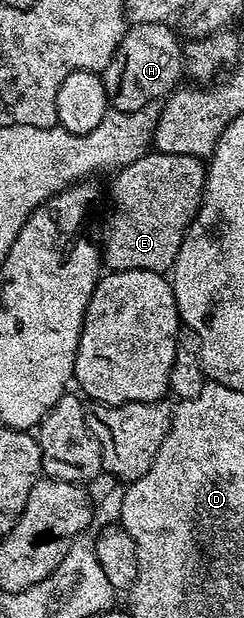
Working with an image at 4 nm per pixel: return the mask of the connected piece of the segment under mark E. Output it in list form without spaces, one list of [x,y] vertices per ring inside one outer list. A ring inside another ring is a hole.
[[[149,152],[143,154],[138,160],[134,160],[128,166],[122,166],[115,171],[112,182],[112,211],[108,214],[108,223],[104,226],[104,246],[102,242],[102,262],[109,271],[114,270],[149,270],[155,274],[164,274],[171,271],[178,256],[178,248],[182,248],[184,233],[188,226],[196,218],[196,213],[200,211],[200,204],[204,200],[204,185],[208,180],[208,172],[205,163],[194,156],[182,156],[181,154],[162,154],[159,152]]]

